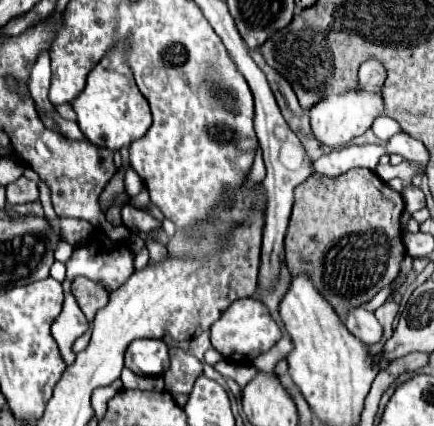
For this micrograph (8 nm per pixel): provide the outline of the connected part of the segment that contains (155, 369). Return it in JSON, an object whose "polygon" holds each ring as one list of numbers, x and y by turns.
{"polygon":[[135,340,125,352,125,366,143,376,159,376,169,368,167,344,163,340]]}

